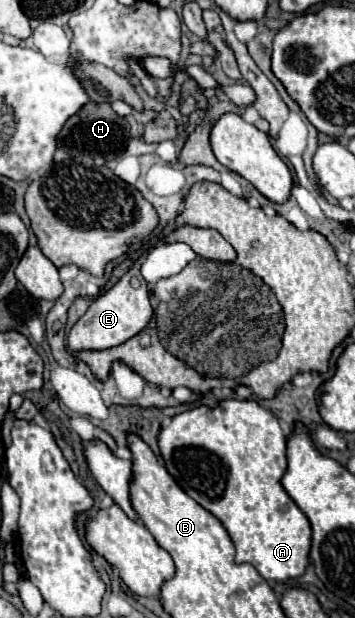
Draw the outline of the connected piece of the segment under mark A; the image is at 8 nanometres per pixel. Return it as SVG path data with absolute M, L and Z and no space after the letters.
M222 400L218 406L196 406L192 410L186 410L182 414L176 414L172 416L170 424L160 428L160 434L158 434L158 448L160 448L160 456L164 458L164 464L166 464L166 470L170 472L170 476L178 482L178 486L188 494L192 496L202 508L206 508L208 512L212 512L222 524L224 528L228 530L234 546L236 546L236 562L242 564L242 562L248 562L252 564L258 574L264 578L264 580L274 580L274 582L282 582L282 580L288 580L288 578L296 578L296 576L302 576L306 566L308 566L308 552L310 552L310 522L308 518L304 516L304 512L296 506L296 502L286 494L286 490L282 488L280 484L280 478L284 476L286 472L286 436L280 432L280 424L278 420L274 418L274 414L266 408L262 408L258 402L254 400Z

